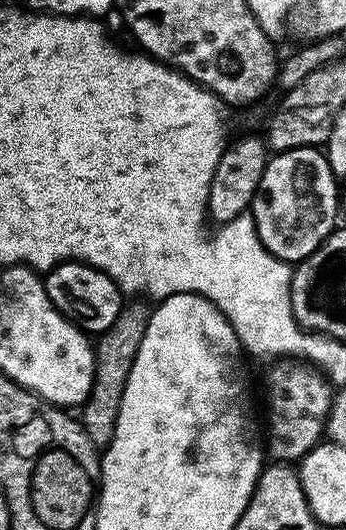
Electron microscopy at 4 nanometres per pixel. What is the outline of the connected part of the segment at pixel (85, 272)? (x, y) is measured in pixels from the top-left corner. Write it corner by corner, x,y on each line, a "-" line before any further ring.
66,260
45,273
46,293
51,302
67,316
77,328
87,334
101,334
116,322
124,303
124,293
118,289
116,282
108,278
99,268
83,264
80,260

